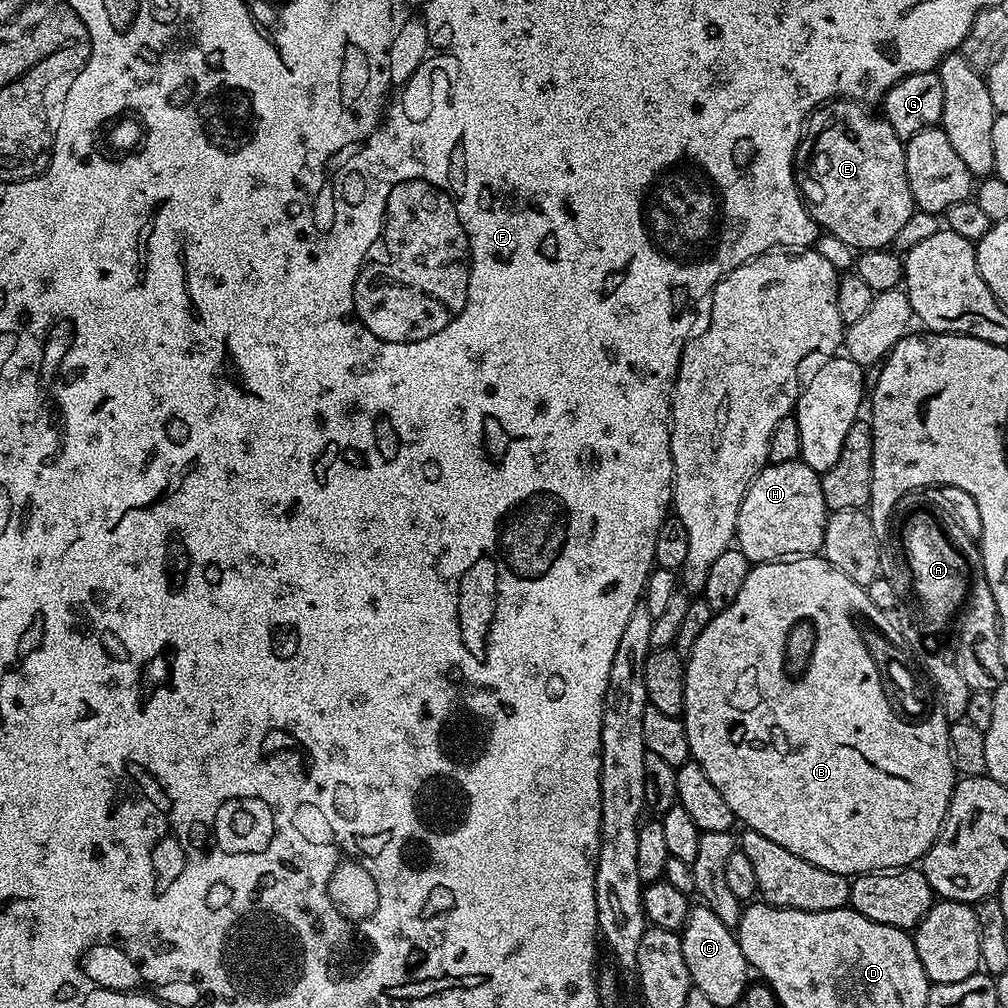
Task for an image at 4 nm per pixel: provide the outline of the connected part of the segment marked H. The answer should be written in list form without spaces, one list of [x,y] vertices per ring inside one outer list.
[[[791,460],[781,464],[767,463],[764,469],[750,482],[746,494],[742,498],[742,506],[738,510],[736,523],[735,547],[753,565],[779,560],[781,558],[795,558],[811,556],[819,553],[824,547],[824,531],[828,521],[828,507],[826,498],[822,498],[821,473],[806,466],[803,460]]]

